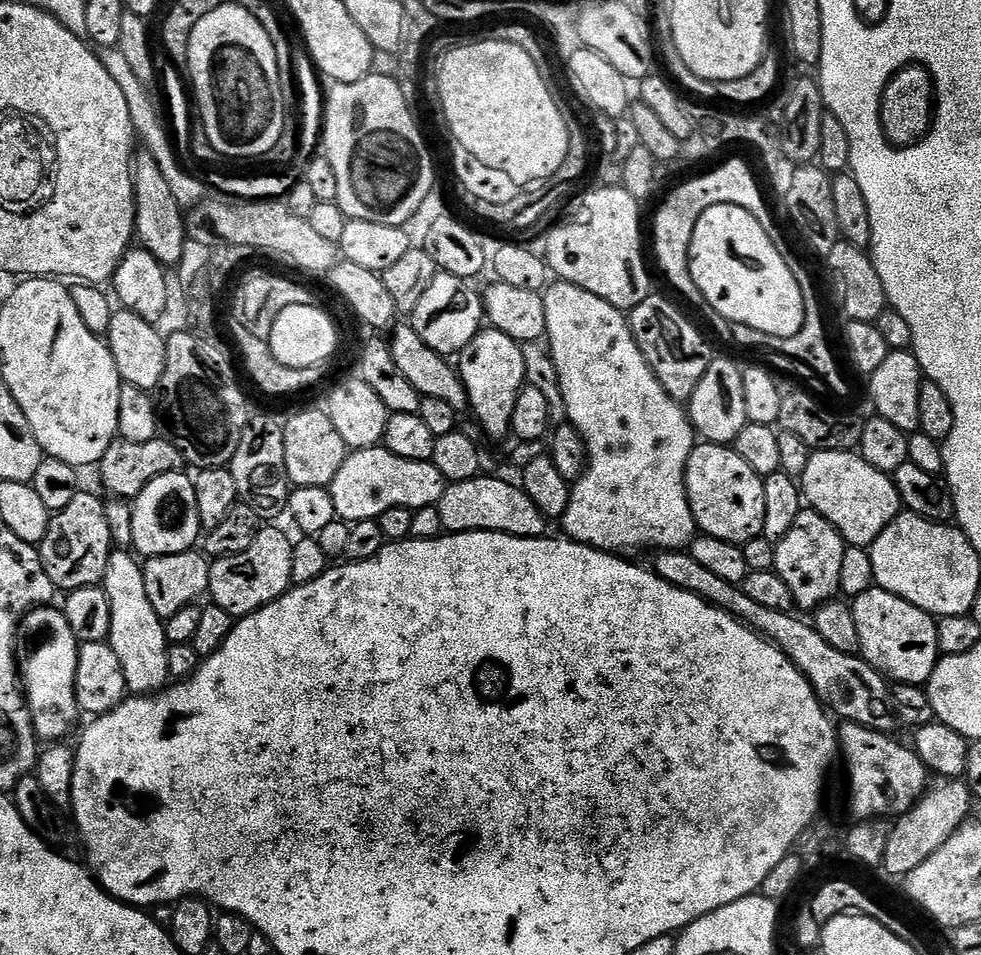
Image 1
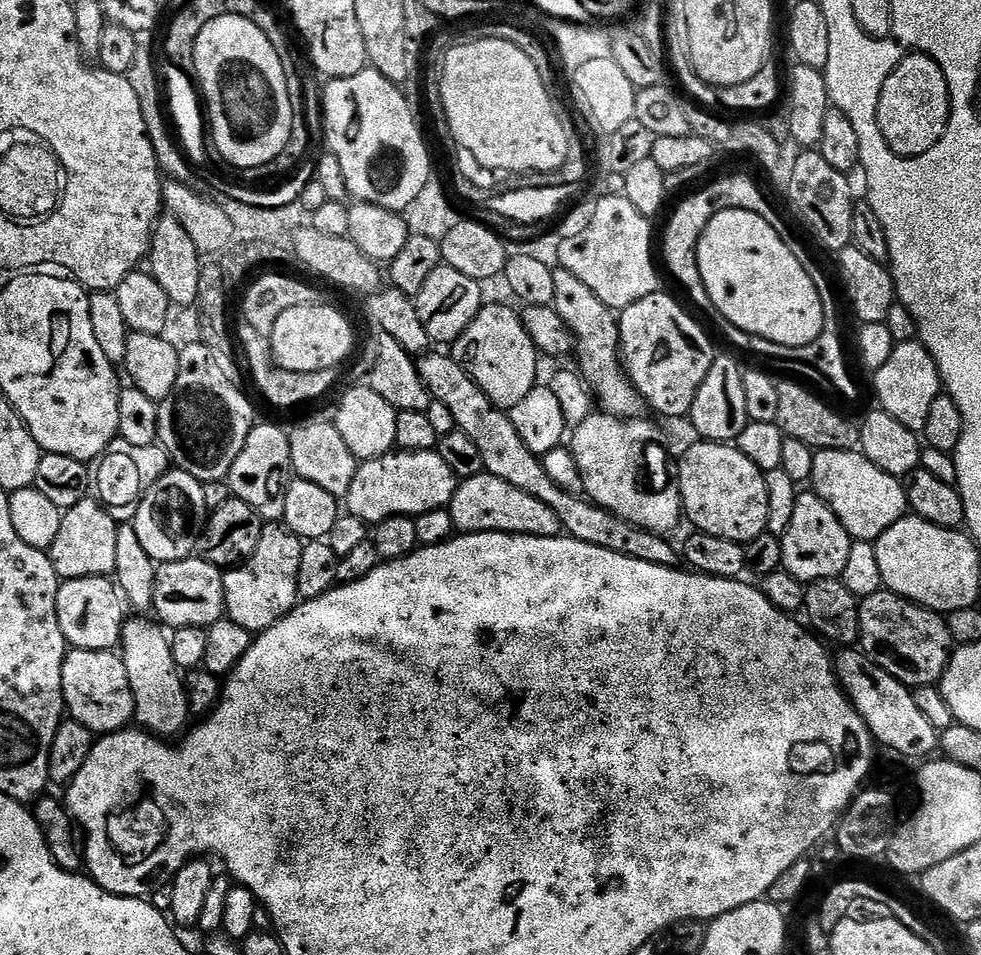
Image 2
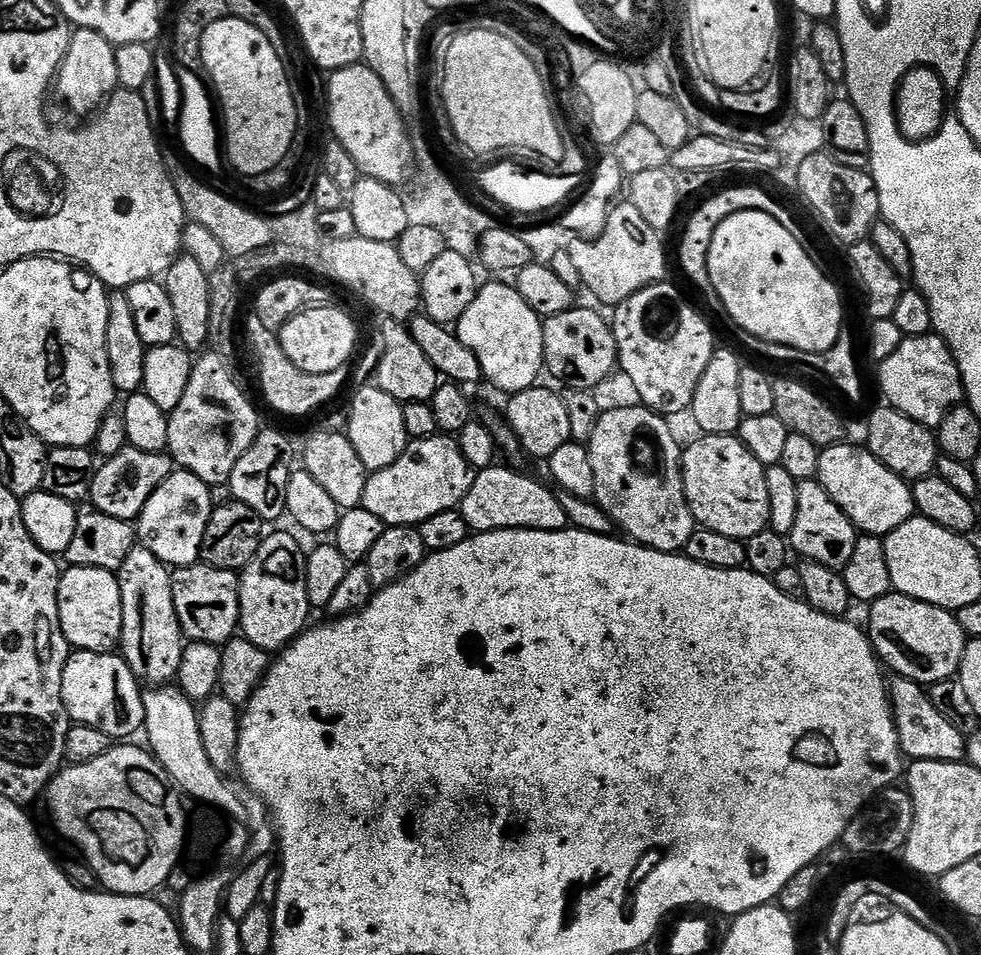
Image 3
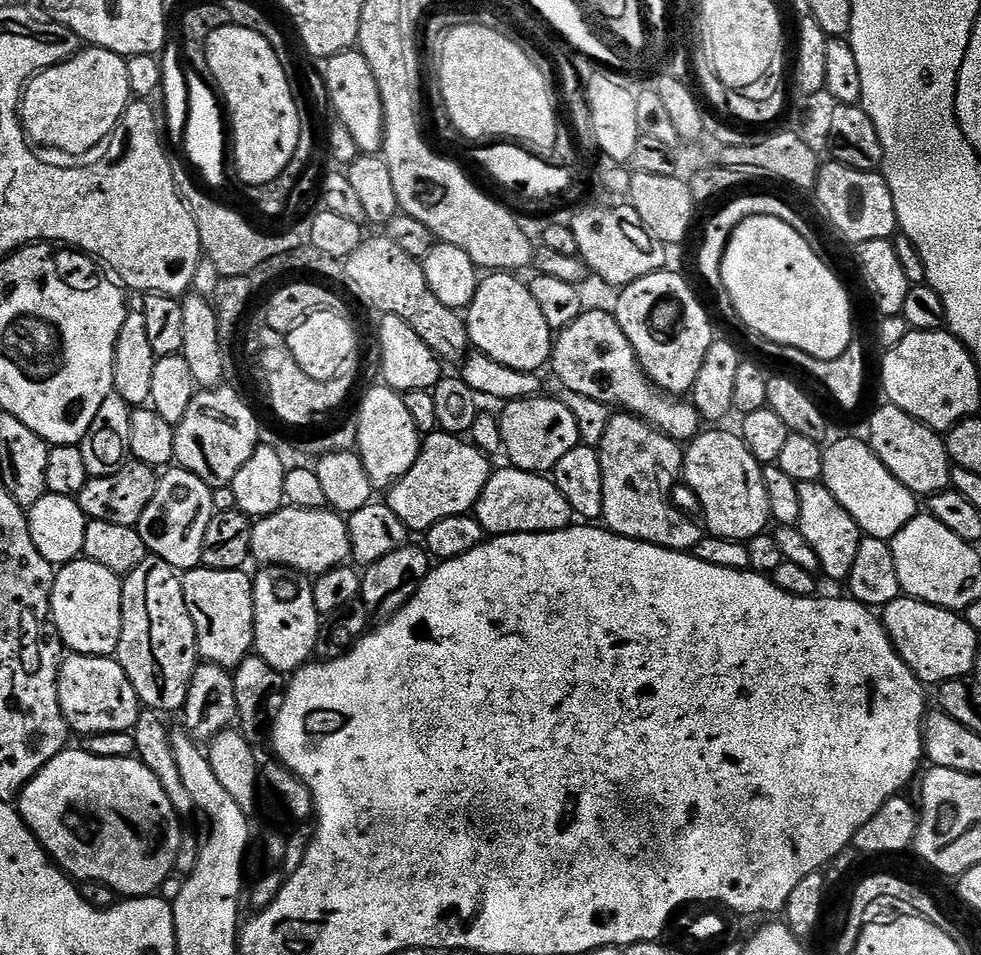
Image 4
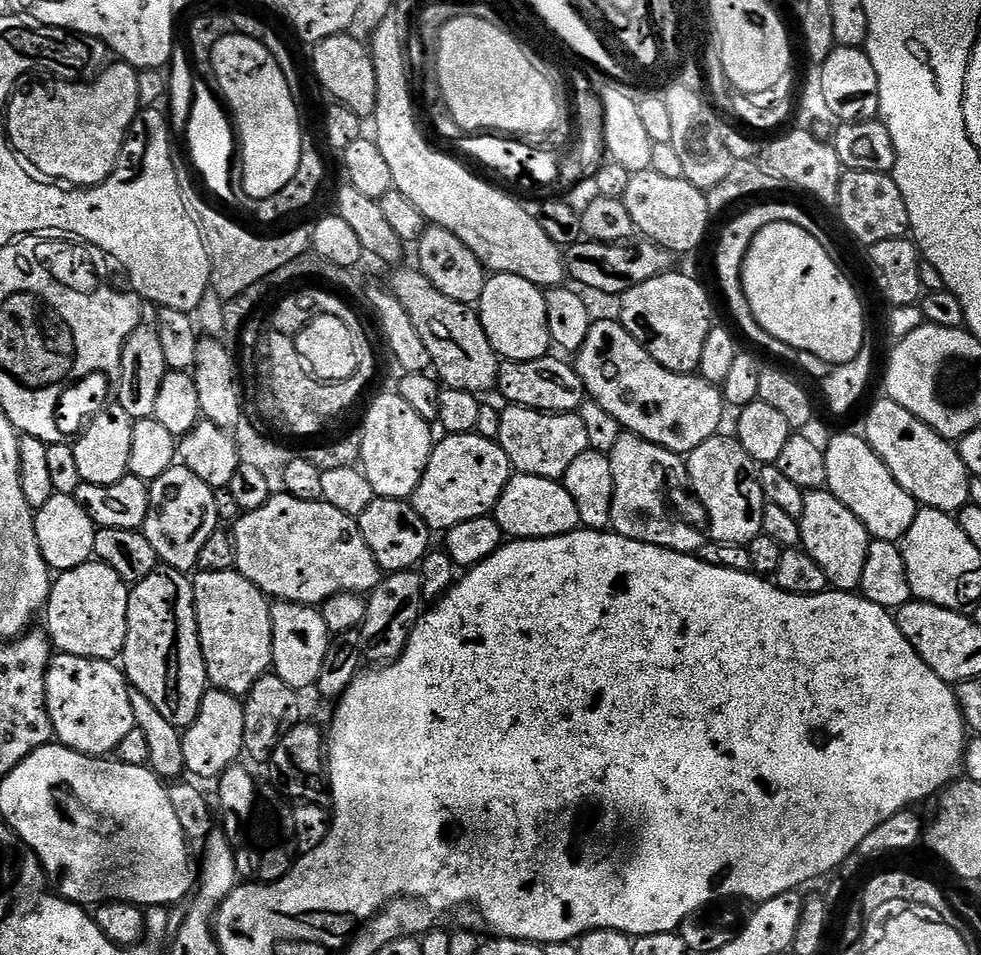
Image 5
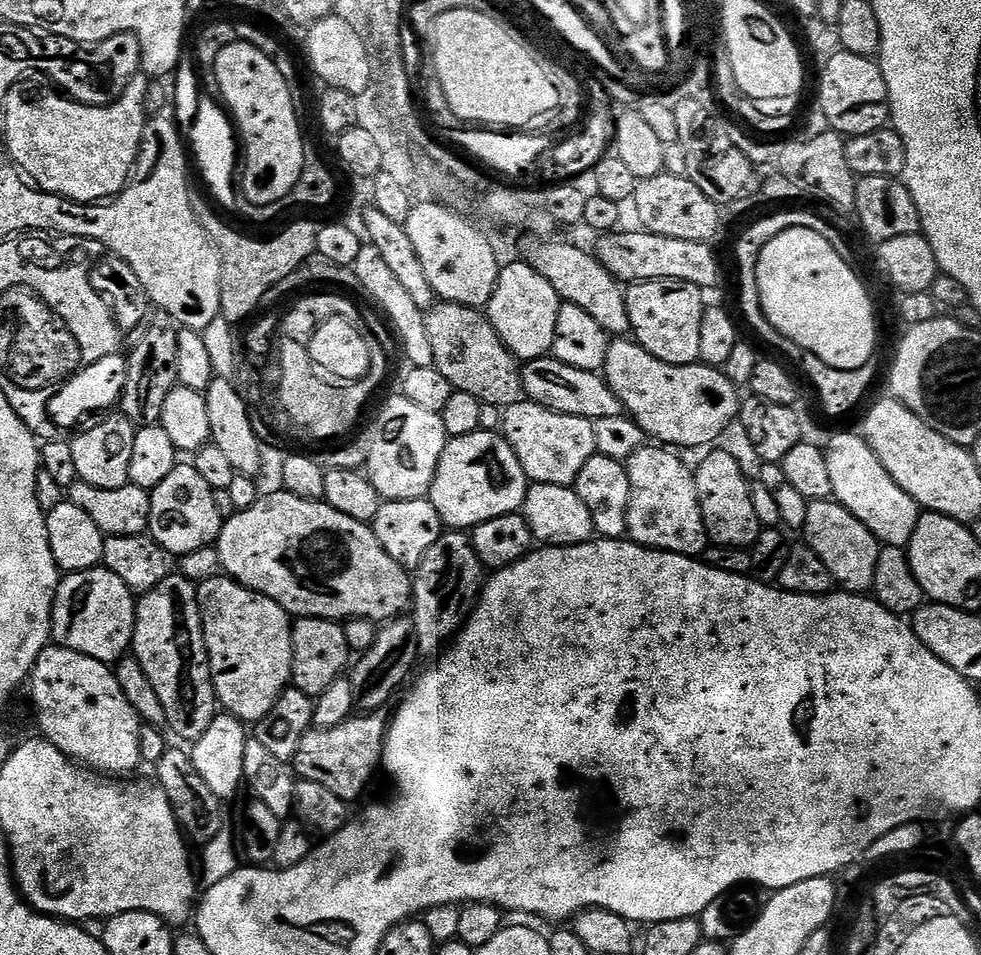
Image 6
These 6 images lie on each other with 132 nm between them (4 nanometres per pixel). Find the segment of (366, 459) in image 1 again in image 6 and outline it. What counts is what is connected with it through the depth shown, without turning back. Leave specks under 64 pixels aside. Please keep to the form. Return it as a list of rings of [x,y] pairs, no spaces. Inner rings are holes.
[[[481,430],[449,439],[427,499],[449,529],[471,530],[490,518],[520,512],[529,487],[526,470],[510,442],[499,431]]]

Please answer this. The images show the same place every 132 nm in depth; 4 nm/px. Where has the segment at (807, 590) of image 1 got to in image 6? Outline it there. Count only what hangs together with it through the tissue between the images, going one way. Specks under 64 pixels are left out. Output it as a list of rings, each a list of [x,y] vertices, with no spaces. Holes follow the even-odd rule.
[[[832,498],[811,501],[806,510],[802,535],[808,539],[805,540],[807,547],[814,549],[818,556],[826,562],[826,566],[830,570],[835,583],[839,585],[843,591],[853,594],[868,594],[875,589],[876,571],[878,570],[882,545],[880,541],[877,540],[876,535],[874,535],[858,517],[854,514],[850,514],[850,510],[846,510],[839,502]]]

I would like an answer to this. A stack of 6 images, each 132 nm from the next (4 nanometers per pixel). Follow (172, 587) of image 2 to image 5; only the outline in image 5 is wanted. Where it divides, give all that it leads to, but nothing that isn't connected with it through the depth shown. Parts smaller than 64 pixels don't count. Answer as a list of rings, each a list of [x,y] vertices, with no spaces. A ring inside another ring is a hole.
[[[197,571],[191,577],[196,603],[196,621],[204,661],[208,663],[208,678],[212,688],[221,688],[231,696],[247,697],[247,694],[263,676],[269,675],[272,663],[272,604],[263,590],[254,586],[238,571]]]

